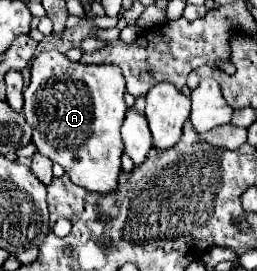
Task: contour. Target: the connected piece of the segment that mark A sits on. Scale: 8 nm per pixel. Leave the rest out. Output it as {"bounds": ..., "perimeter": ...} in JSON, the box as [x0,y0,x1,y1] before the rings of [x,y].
{"bounds":[23,50,127,194],"perimeter":[[[57,50],[41,52],[33,60],[31,84],[23,92],[25,96],[23,114],[33,128],[33,144],[37,146],[39,154],[47,156],[53,162],[59,162],[67,172],[67,176],[85,190],[99,194],[111,194],[113,190],[117,190],[117,182],[121,174],[121,156],[125,150],[119,132],[127,112],[123,94],[125,94],[125,80],[117,66],[71,62],[67,56],[61,56],[61,52]]]}

